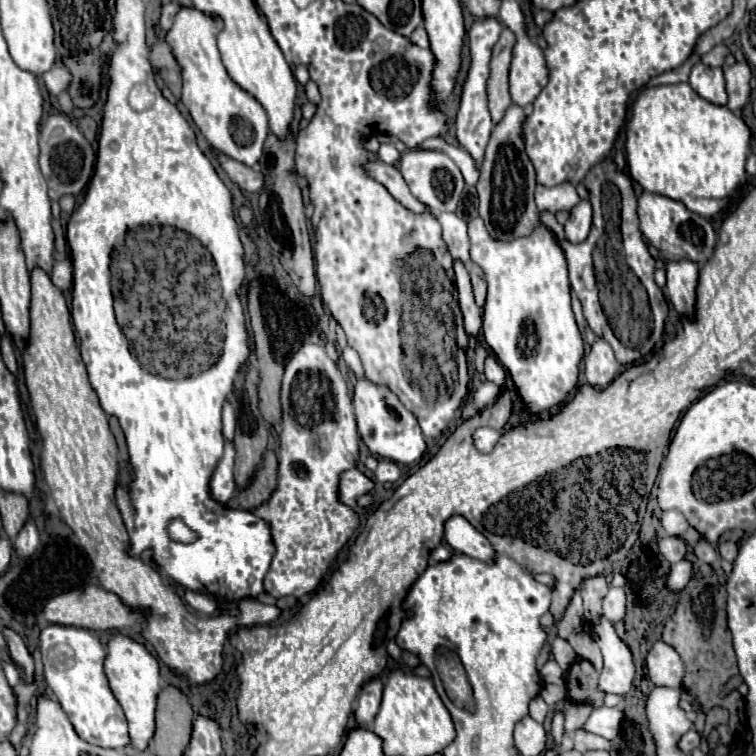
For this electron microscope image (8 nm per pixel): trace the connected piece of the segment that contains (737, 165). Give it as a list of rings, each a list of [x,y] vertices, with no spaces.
[[[668,84],[644,90],[632,104],[626,126],[626,152],[630,176],[648,192],[682,202],[690,212],[712,218],[728,206],[728,196],[746,182],[746,156],[750,148],[750,128],[726,106],[716,106],[698,96],[690,84]]]

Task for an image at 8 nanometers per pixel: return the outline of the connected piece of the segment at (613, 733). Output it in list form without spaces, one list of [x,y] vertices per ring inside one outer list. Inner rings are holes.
[[[600,706],[600,708],[594,708],[588,722],[584,724],[584,730],[592,732],[592,734],[598,734],[606,740],[614,740],[620,732],[620,726],[624,722],[626,714],[622,708],[614,706],[614,708],[608,708],[608,706]]]

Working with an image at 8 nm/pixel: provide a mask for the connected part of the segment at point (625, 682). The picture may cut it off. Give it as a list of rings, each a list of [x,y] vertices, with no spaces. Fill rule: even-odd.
[[[604,618],[592,624],[592,632],[604,656],[604,668],[600,672],[600,688],[606,694],[610,692],[628,694],[636,676],[634,658],[628,644],[616,634],[614,626]]]

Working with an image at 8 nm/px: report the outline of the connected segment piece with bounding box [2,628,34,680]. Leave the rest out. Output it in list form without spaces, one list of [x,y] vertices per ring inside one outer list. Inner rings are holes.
[[[2,628],[2,634],[4,634],[6,642],[8,642],[12,660],[16,660],[18,664],[22,664],[24,674],[28,676],[28,680],[32,680],[32,674],[34,674],[34,660],[32,660],[32,656],[30,656],[30,652],[26,650],[22,638],[20,638],[14,630],[10,630],[10,628]]]

